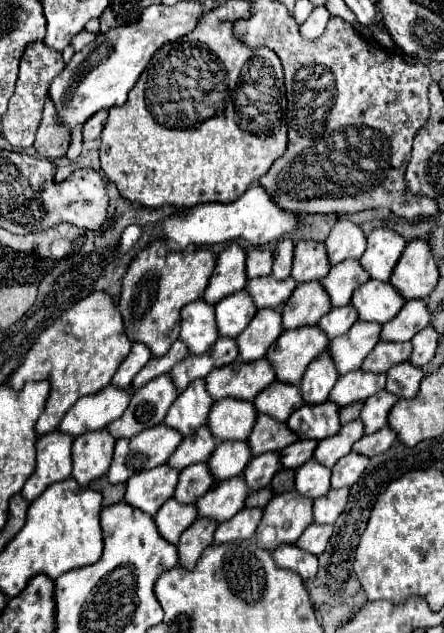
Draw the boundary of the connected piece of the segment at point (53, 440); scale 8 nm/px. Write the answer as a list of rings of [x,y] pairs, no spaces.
[[[53,430],[37,442],[37,468],[23,488],[23,498],[33,502],[47,486],[71,476],[71,444],[73,436]]]

